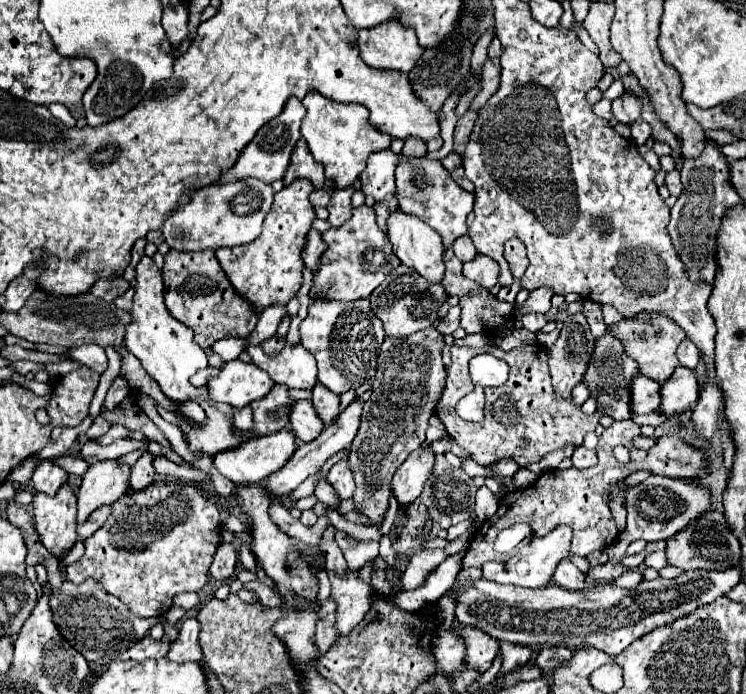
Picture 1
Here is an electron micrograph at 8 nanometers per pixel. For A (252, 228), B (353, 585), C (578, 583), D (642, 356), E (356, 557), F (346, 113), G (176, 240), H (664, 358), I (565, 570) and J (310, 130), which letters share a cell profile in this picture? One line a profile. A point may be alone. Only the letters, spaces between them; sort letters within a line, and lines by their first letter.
A G
B
C I
D H
E
F J

